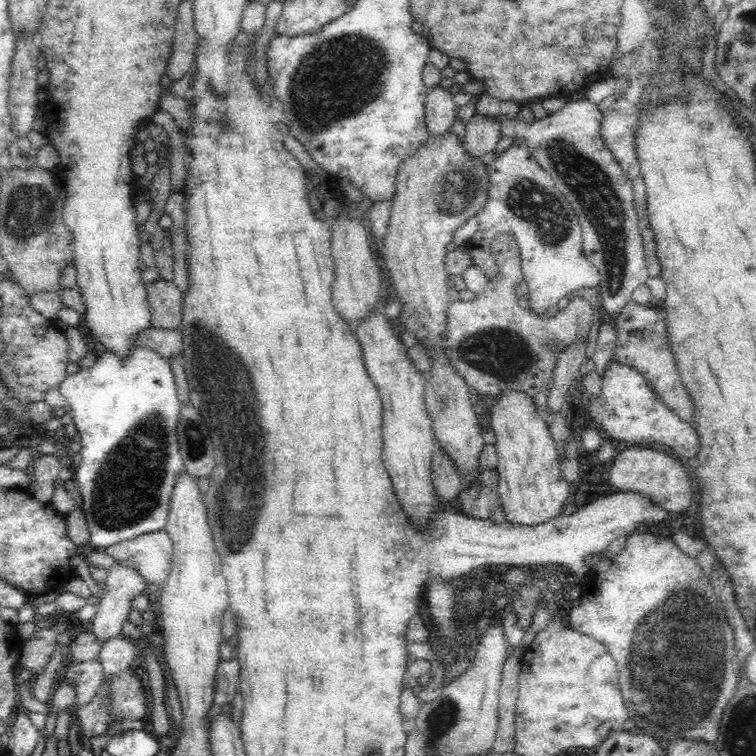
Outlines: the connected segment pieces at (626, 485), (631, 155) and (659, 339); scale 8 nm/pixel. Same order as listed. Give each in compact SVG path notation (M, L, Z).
M628 446L620 451L614 457L613 463L610 464L608 484L615 491L638 492L644 496L649 496L668 513L688 510L692 504L692 496L694 496L694 488L692 488L689 474L678 459L670 457L663 451L656 451L648 447L639 449L636 446Z
M624 97L616 99L610 110L603 114L601 137L629 179L638 178L641 174L636 155L636 128L638 105L628 102Z
M630 300L614 320L613 326L617 333L613 362L632 367L639 372L648 381L648 386L651 386L657 396L660 396L659 400L666 405L666 408L679 416L684 423L694 425L692 399L681 381L674 354L670 350L666 310L657 304L642 306Z

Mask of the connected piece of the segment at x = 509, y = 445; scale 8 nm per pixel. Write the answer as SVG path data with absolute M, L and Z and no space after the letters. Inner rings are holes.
M506 390L498 396L494 396L495 403L491 410L491 427L490 430L496 435L495 447L497 450L498 460L496 471L499 474L499 497L501 508L504 509L506 522L511 524L520 524L522 526L536 526L544 524L548 520L562 512L564 504L568 503L570 484L561 476L561 462L559 453L550 435L550 428L545 420L541 417L533 401L533 396L517 390Z

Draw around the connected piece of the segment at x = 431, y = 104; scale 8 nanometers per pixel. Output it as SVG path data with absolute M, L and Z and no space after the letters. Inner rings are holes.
M436 85L428 90L425 102L425 123L429 136L448 134L454 122L456 108L453 97L448 89Z

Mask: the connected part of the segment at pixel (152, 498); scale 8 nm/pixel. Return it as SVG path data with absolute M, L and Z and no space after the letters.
M137 343L126 359L107 349L91 368L68 373L58 389L82 437L82 459L75 468L72 485L81 492L83 500L83 513L90 531L87 546L106 549L140 534L164 529L174 483L177 476L186 471L176 435L181 404L168 360Z

